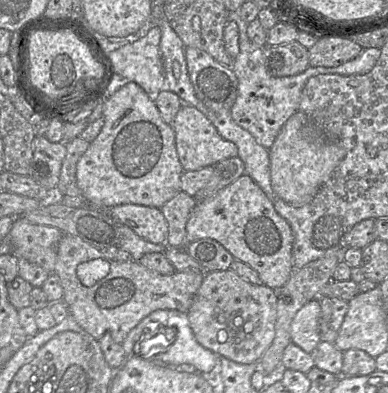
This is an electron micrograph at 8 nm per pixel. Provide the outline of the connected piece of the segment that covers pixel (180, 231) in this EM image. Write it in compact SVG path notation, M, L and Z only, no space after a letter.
M181 190L160 208L168 224L166 246L185 249L186 224L196 204L194 197Z

